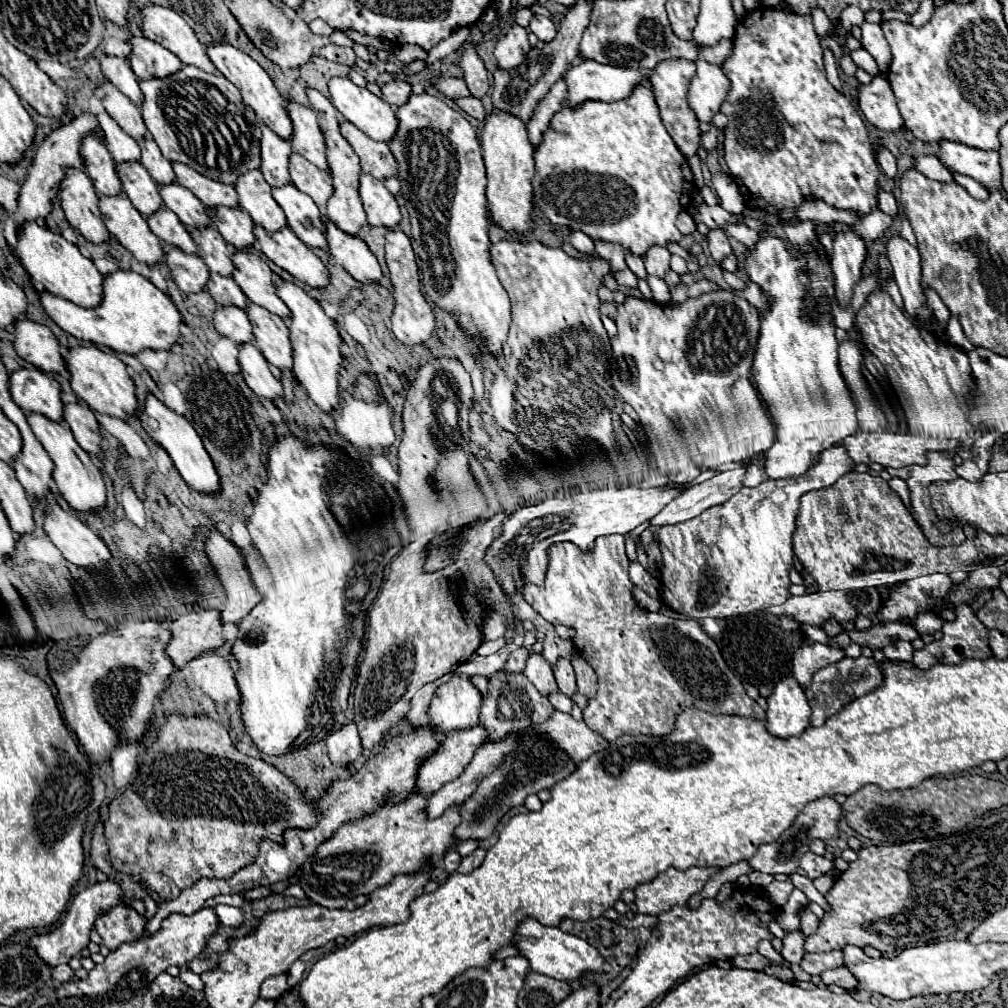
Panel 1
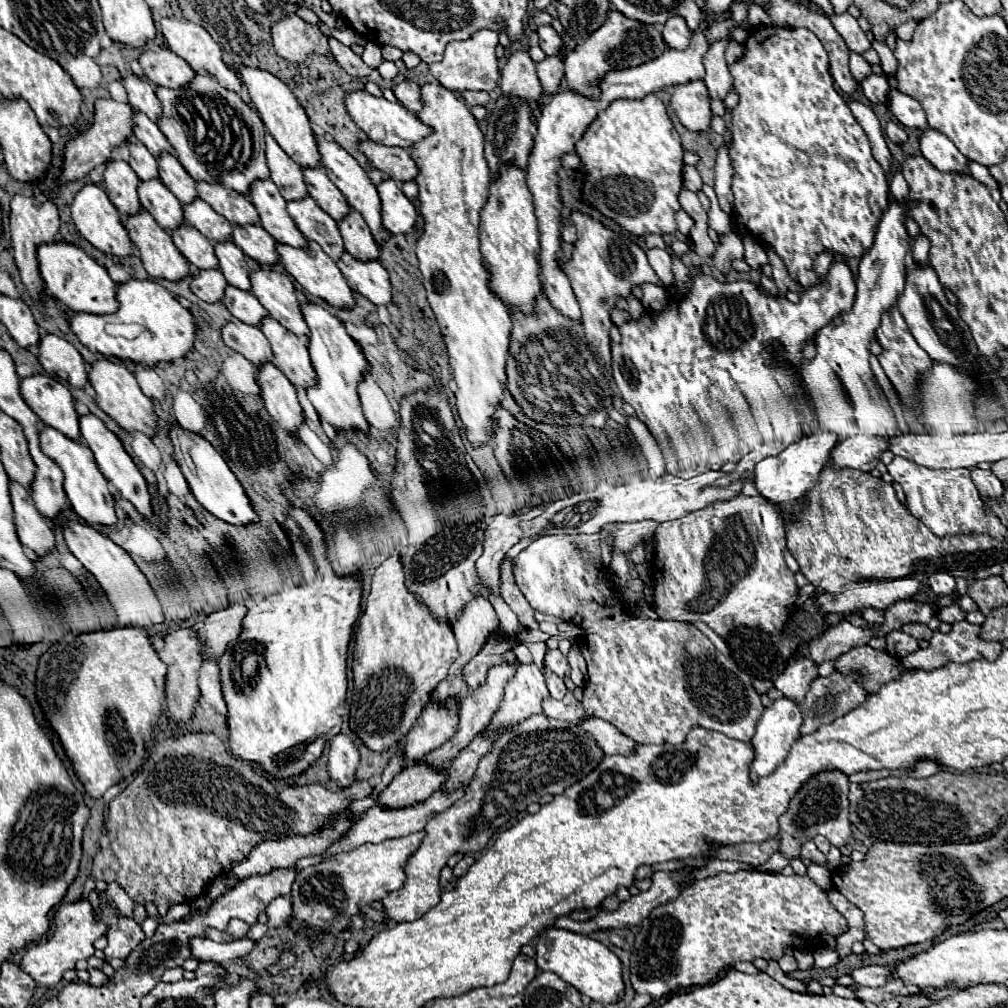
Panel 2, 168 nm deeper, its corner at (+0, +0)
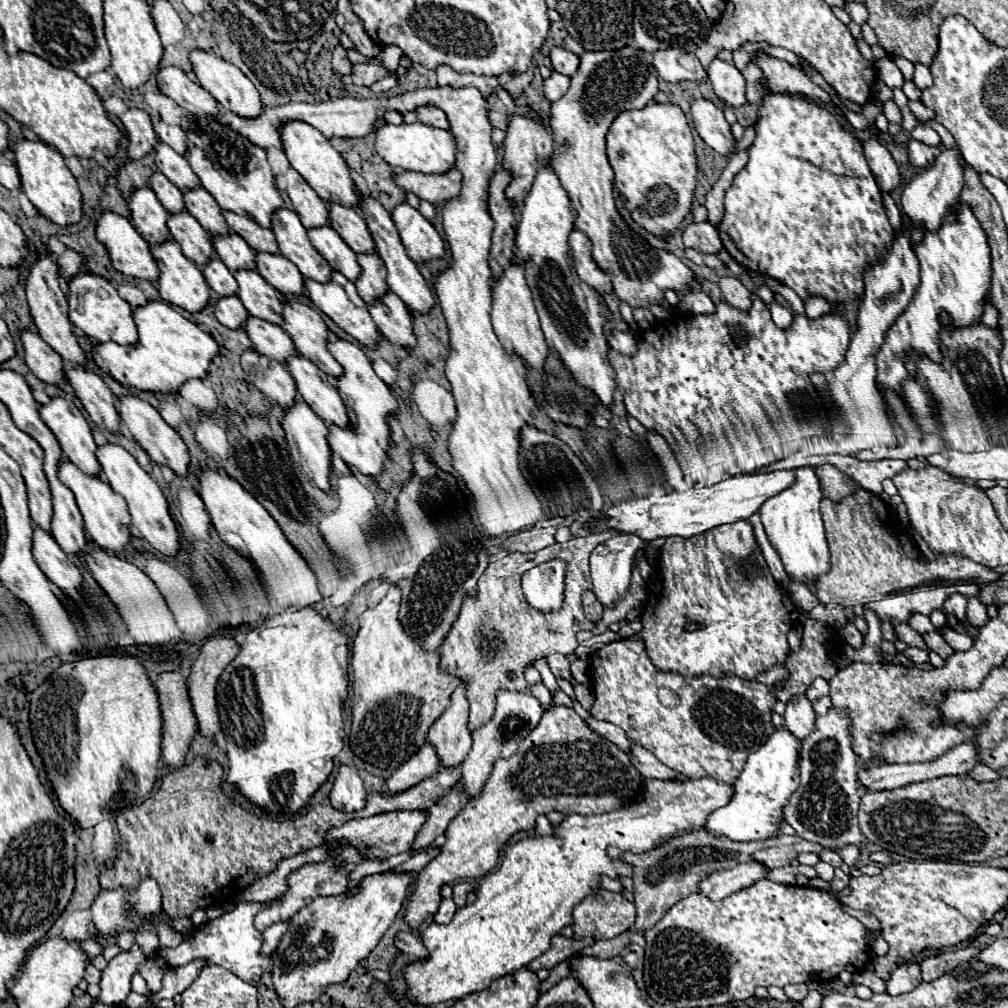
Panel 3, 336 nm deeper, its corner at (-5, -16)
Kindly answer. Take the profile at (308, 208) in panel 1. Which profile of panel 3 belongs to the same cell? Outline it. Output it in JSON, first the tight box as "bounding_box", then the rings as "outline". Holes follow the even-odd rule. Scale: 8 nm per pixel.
{"bounding_box":[308,226,360,280],"outline":[[[330,226],[308,230],[310,242],[314,248],[328,260],[332,270],[344,274],[348,280],[356,280],[360,276],[360,264],[356,262],[356,252],[338,236],[338,232]]]}

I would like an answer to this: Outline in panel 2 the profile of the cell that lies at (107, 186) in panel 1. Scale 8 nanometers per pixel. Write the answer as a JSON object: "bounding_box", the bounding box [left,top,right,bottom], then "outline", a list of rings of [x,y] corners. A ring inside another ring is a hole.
{"bounding_box":[105,160,141,214],"outline":[[[109,160],[105,164],[105,192],[121,214],[137,214],[141,210],[137,198],[139,178],[123,160]]]}

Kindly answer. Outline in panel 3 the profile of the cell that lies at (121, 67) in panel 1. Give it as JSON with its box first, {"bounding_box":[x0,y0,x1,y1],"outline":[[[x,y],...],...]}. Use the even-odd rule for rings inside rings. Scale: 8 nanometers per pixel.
{"bounding_box":[154,120,188,156],"outline":[[[154,120],[154,128],[156,128],[158,138],[164,144],[172,146],[178,154],[184,156],[184,152],[188,152],[188,138],[180,126],[166,126],[162,120]]]}

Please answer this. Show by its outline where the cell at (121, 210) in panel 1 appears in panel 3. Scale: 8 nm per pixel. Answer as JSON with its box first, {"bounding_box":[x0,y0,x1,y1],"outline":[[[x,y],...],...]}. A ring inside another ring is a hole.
{"bounding_box":[152,240,210,312],"outline":[[[168,240],[164,244],[158,244],[158,246],[152,246],[152,254],[158,262],[158,268],[160,268],[160,278],[158,278],[158,292],[160,292],[160,298],[164,302],[170,302],[174,306],[180,306],[182,310],[186,312],[200,312],[206,308],[208,300],[210,300],[210,286],[206,284],[206,278],[202,274],[202,270],[196,268],[194,262],[190,262],[182,250],[180,250],[180,244],[176,244],[176,240]]]}

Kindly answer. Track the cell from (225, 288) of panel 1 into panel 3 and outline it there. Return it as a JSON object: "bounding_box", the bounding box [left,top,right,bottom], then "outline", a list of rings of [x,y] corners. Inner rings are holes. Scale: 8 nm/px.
{"bounding_box":[244,316,298,364],"outline":[[[250,316],[244,324],[244,330],[248,332],[248,338],[254,342],[256,352],[280,364],[286,364],[290,356],[298,354],[292,338],[280,326],[274,326],[274,324],[268,324],[266,320],[256,320],[254,316]]]}

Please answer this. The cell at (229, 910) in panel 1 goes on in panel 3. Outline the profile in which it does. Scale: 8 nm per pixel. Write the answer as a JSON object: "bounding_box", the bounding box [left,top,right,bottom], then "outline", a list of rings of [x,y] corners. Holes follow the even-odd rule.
{"bounding_box":[158,902,270,986],"outline":[[[242,902],[234,910],[230,910],[210,922],[200,924],[190,940],[184,940],[178,948],[158,948],[158,956],[166,960],[170,968],[186,966],[198,958],[204,958],[210,966],[216,964],[230,970],[244,982],[256,986],[264,970],[270,970],[270,960],[260,952],[262,948],[262,932],[254,928],[256,914],[264,908],[264,902]]]}

